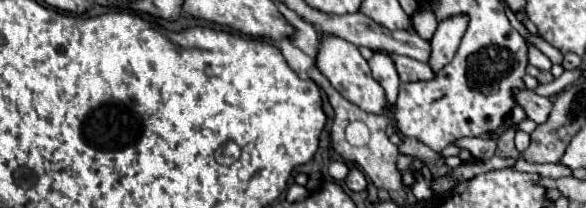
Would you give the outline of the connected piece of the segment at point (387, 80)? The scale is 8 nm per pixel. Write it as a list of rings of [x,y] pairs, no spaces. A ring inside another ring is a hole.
[[[373,51],[371,59],[367,63],[373,71],[373,79],[383,87],[383,91],[387,95],[387,101],[391,101],[391,107],[393,107],[395,99],[397,99],[397,93],[399,93],[399,75],[397,75],[397,69],[395,69],[395,63],[393,63],[391,55]]]

